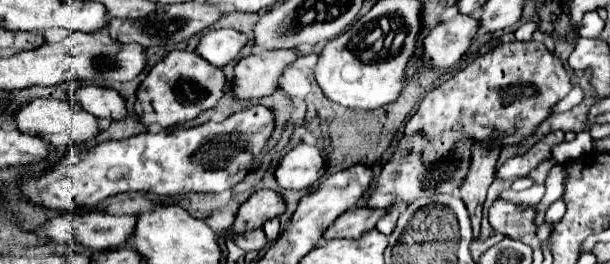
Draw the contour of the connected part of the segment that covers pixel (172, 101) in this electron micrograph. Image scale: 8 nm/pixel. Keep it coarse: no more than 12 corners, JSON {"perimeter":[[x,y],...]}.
{"perimeter":[[174,50],[136,90],[142,124],[170,128],[214,108],[224,74]]}

